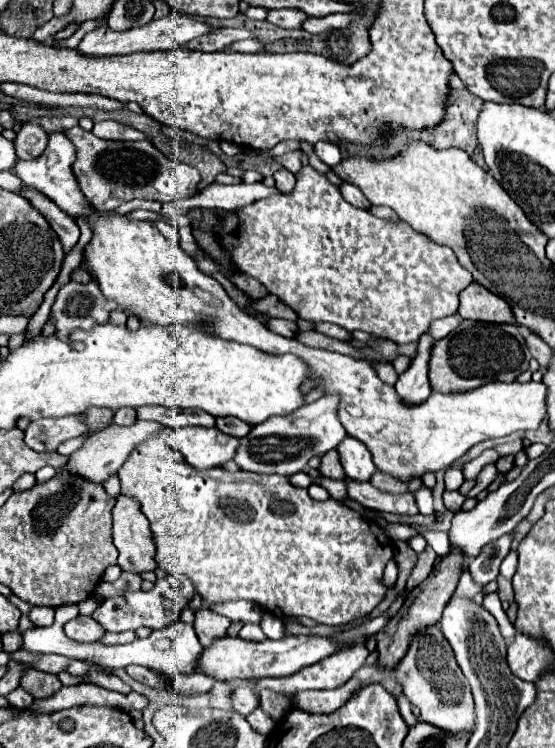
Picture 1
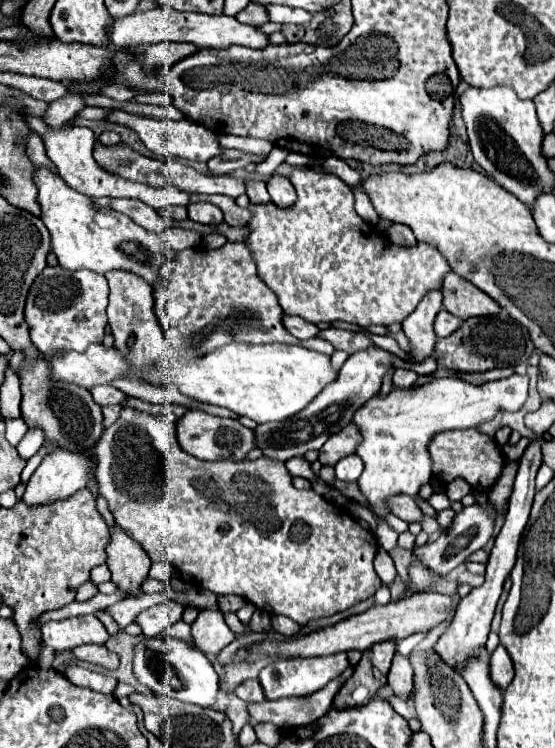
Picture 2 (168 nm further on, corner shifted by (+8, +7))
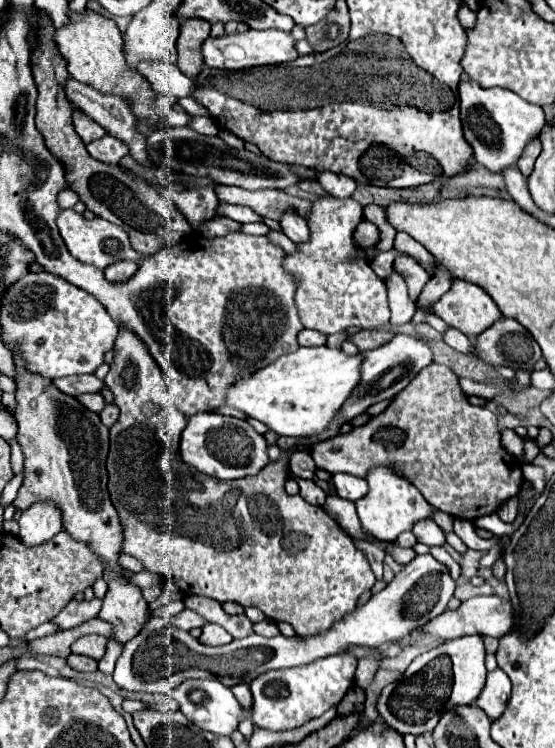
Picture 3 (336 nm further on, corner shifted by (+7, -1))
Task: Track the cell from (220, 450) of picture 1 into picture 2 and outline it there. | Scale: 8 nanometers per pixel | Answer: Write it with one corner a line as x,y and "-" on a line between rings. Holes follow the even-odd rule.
188,410
178,420
178,442
186,454
190,454
198,460
208,460
208,462
236,460
236,462
240,462
254,448
256,436
250,428
242,426
234,418
218,418
218,416
210,416
206,412
202,412
202,410

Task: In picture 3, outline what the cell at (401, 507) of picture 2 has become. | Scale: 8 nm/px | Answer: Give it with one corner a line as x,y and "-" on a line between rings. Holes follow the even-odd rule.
419,520
411,532
415,534
415,538
427,546
441,546
445,544
445,536
443,536
443,530
433,522
433,520

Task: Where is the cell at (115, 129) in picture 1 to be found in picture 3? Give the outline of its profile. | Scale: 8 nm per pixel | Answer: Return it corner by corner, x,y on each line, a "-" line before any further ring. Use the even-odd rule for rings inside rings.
103,136
91,144
87,144
87,152
105,164
119,164
119,160
129,154
127,144
121,144
121,140
113,138
113,136

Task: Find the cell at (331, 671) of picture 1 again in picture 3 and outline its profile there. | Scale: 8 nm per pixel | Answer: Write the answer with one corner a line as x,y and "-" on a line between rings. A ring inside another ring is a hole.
351,654
329,656
325,660
315,660
313,664
303,664
297,668
269,670
257,676
249,688
253,694
253,724
265,730
291,730
307,722
309,718
321,716
327,708
341,702
349,686
353,684
357,668
357,658

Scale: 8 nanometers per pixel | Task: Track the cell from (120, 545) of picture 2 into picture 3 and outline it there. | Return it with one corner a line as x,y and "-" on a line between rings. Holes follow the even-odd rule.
107,572
109,578
109,590
103,598
103,608
99,612
99,618
111,622
115,626
113,638
119,642
127,642
143,628
147,622
149,606
145,598
141,596
141,588
137,588
129,576
133,572

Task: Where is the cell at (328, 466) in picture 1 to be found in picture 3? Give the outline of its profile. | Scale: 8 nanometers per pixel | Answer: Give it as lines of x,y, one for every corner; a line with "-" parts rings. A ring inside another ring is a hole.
441,364
425,366
401,390
401,394
391,400
385,412
373,416
367,424
353,428
347,434
339,434
331,440
315,444
311,448
311,456
315,460
315,466
327,470
329,474
347,472
361,478
365,478
365,474
375,466
395,466
421,490
431,506
463,520
477,520
479,516
495,512
507,498
517,496
523,484
519,458
515,458
513,454
509,458
509,452
501,446
497,416
483,406
471,406
459,388
457,376

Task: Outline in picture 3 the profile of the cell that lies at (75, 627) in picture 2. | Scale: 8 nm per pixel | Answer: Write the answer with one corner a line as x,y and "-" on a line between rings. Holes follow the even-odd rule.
87,634
87,636
77,638
71,644
71,654
83,654
83,656
91,656
95,660
101,660
103,654
105,654
105,644
107,644
105,636

